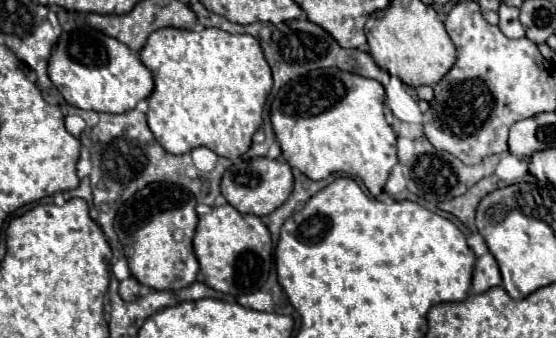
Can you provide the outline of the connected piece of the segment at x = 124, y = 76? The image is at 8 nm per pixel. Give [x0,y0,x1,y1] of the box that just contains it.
[49,25,155,113]

